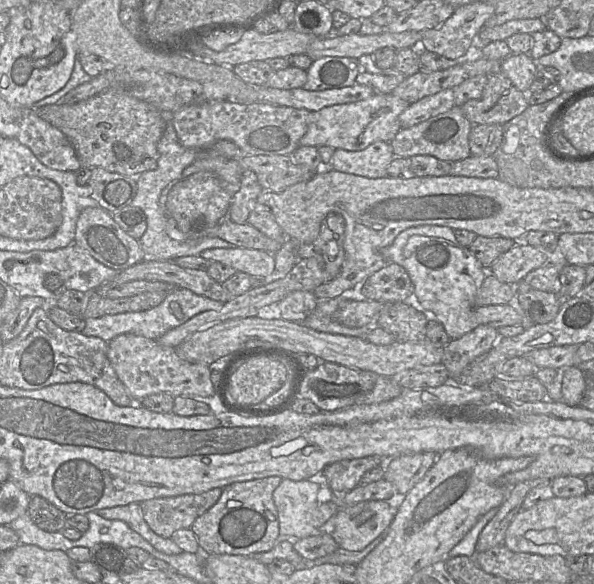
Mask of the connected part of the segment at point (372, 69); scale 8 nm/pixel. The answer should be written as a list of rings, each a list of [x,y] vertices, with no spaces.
[[[371,54],[362,55],[358,64],[360,71],[356,84],[372,87],[378,93],[391,94],[406,79],[406,76],[395,68],[378,68]]]

